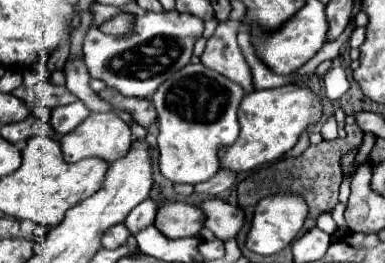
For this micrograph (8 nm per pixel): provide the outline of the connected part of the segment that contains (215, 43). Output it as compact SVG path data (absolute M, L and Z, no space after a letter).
M223 21L217 25L215 35L207 41L205 53L201 55L201 63L229 77L231 81L239 83L245 89L245 93L253 91L251 69L237 45L237 23L235 21Z

